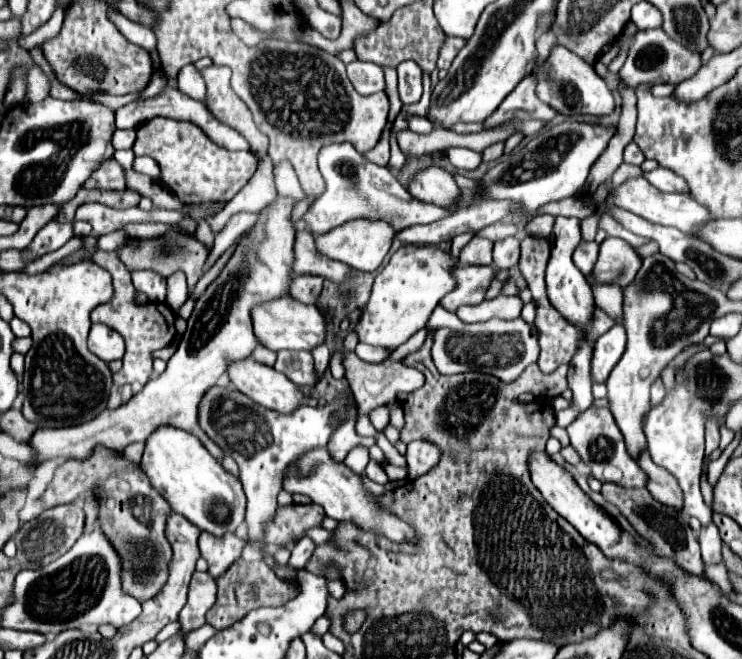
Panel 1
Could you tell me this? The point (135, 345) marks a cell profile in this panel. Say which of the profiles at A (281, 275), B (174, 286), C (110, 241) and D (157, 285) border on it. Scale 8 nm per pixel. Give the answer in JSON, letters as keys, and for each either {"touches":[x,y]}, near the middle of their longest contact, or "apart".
{"A":{"touches":[146,383]},"B":{"touches":[170,307]},"C":{"touches":[104,251]},"D":{"touches":[132,282]}}

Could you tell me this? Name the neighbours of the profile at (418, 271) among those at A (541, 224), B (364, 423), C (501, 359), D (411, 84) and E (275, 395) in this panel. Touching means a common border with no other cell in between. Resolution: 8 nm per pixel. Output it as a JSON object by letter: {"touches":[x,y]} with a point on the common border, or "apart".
{"A":"apart","B":{"touches":[409,338]},"C":{"touches":[431,314]},"D":"apart","E":"apart"}

